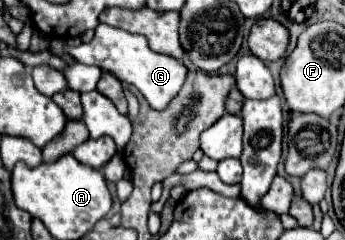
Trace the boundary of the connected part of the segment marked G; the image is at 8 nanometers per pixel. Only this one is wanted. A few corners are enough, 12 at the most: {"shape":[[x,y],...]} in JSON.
{"shape":[[98,24],[64,54],[136,86],[164,110],[188,74],[142,36]]}

